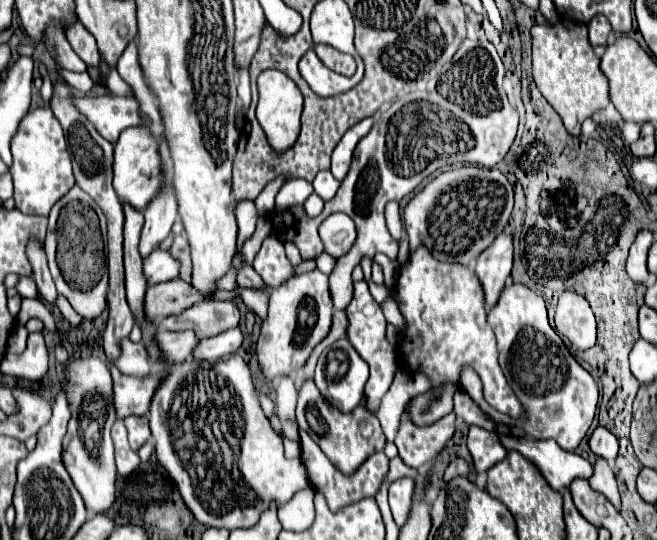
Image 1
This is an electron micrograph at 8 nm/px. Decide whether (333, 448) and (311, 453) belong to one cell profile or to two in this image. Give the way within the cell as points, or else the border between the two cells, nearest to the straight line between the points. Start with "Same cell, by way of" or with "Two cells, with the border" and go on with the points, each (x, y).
Two cells, with the border (299, 430), (304, 430), (308, 433), (320, 446), (324, 455), (334, 464), (334, 467), (346, 475), (355, 473), (356, 469), (372, 455)

